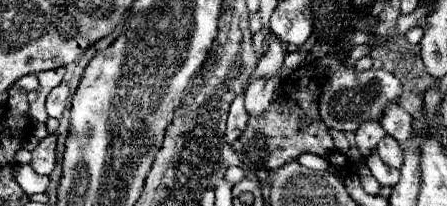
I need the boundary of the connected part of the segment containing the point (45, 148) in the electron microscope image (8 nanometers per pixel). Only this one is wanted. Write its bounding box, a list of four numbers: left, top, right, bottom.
[31,135,57,175]

